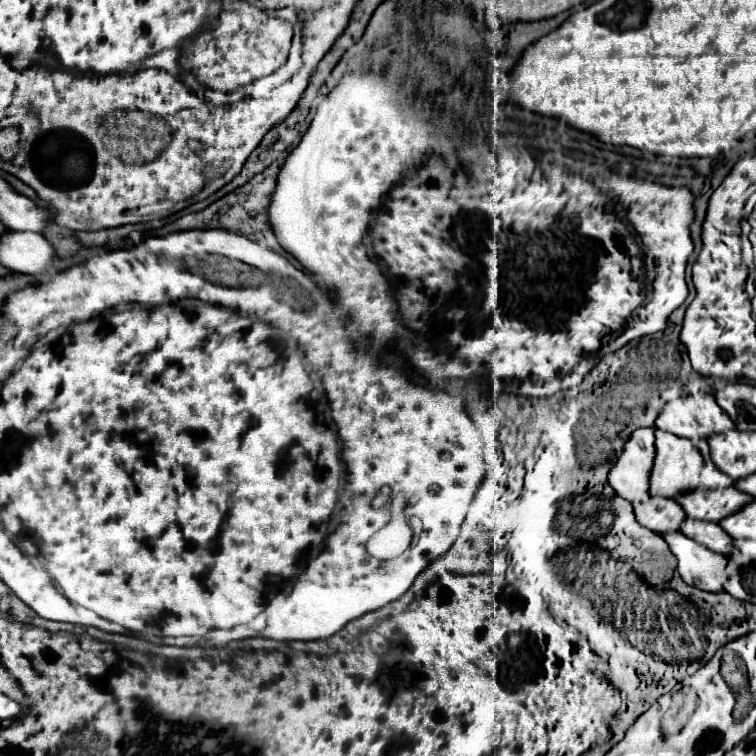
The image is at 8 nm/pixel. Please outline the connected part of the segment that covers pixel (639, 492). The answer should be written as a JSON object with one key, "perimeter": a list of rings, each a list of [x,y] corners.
{"perimeter":[[[654,429],[634,431],[624,445],[624,453],[608,473],[610,485],[622,499],[630,503],[642,503],[650,499],[650,475],[654,457]]]}

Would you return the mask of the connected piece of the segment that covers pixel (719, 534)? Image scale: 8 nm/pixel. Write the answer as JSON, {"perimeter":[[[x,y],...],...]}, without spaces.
{"perimeter":[[[688,519],[688,523],[684,525],[684,535],[688,535],[692,541],[704,545],[710,551],[722,553],[722,555],[732,555],[732,551],[736,549],[734,539],[720,527],[714,523],[696,523],[692,519]]]}

